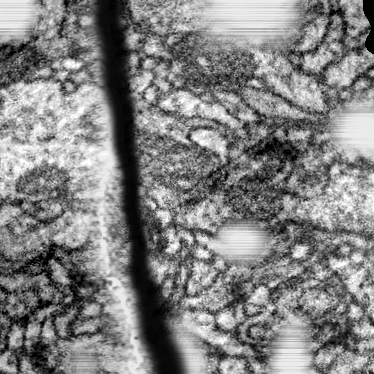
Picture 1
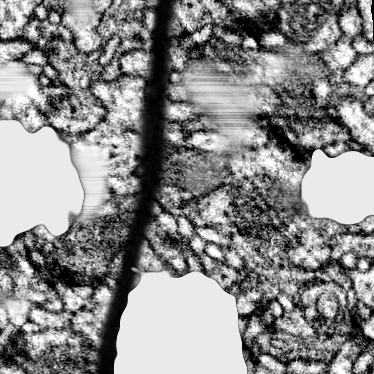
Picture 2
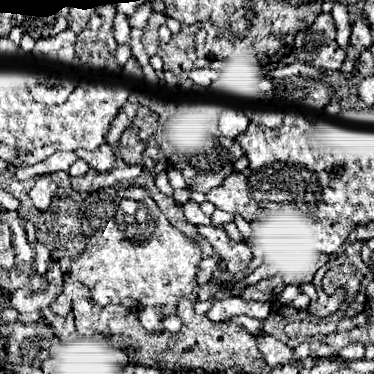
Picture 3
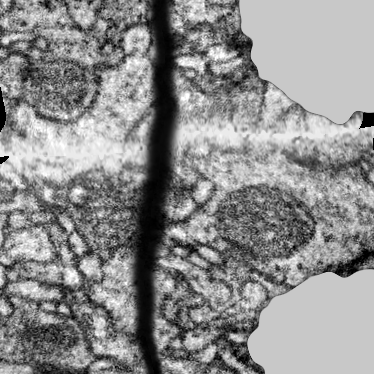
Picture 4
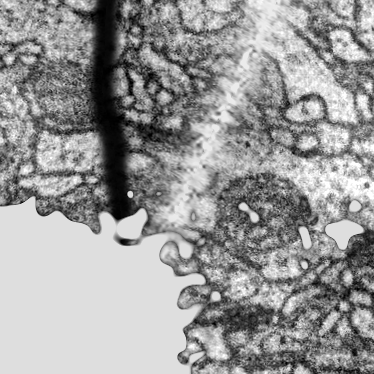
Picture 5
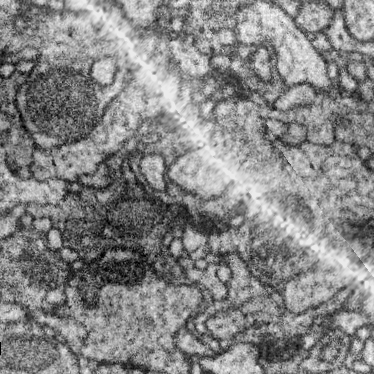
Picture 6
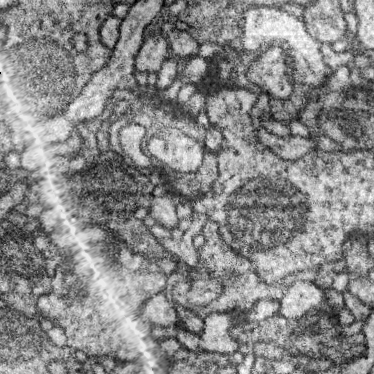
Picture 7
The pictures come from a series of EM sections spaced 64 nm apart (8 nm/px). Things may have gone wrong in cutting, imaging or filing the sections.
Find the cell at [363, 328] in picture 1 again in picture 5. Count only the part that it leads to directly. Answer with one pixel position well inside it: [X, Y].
[365, 322]

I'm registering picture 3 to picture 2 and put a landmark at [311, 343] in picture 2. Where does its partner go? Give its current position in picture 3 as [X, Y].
[329, 325]

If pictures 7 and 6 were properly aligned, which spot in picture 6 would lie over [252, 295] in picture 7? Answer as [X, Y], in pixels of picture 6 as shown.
[274, 323]

